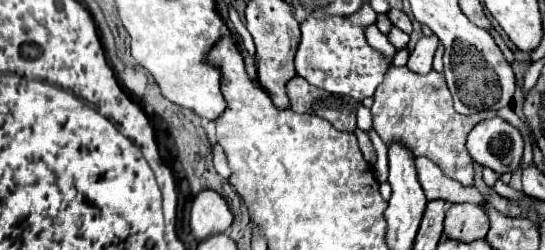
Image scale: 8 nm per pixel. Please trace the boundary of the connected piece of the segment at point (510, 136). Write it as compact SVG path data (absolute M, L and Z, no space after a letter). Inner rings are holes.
M501 117L481 121L467 139L467 151L475 163L495 173L513 173L521 165L525 139Z

